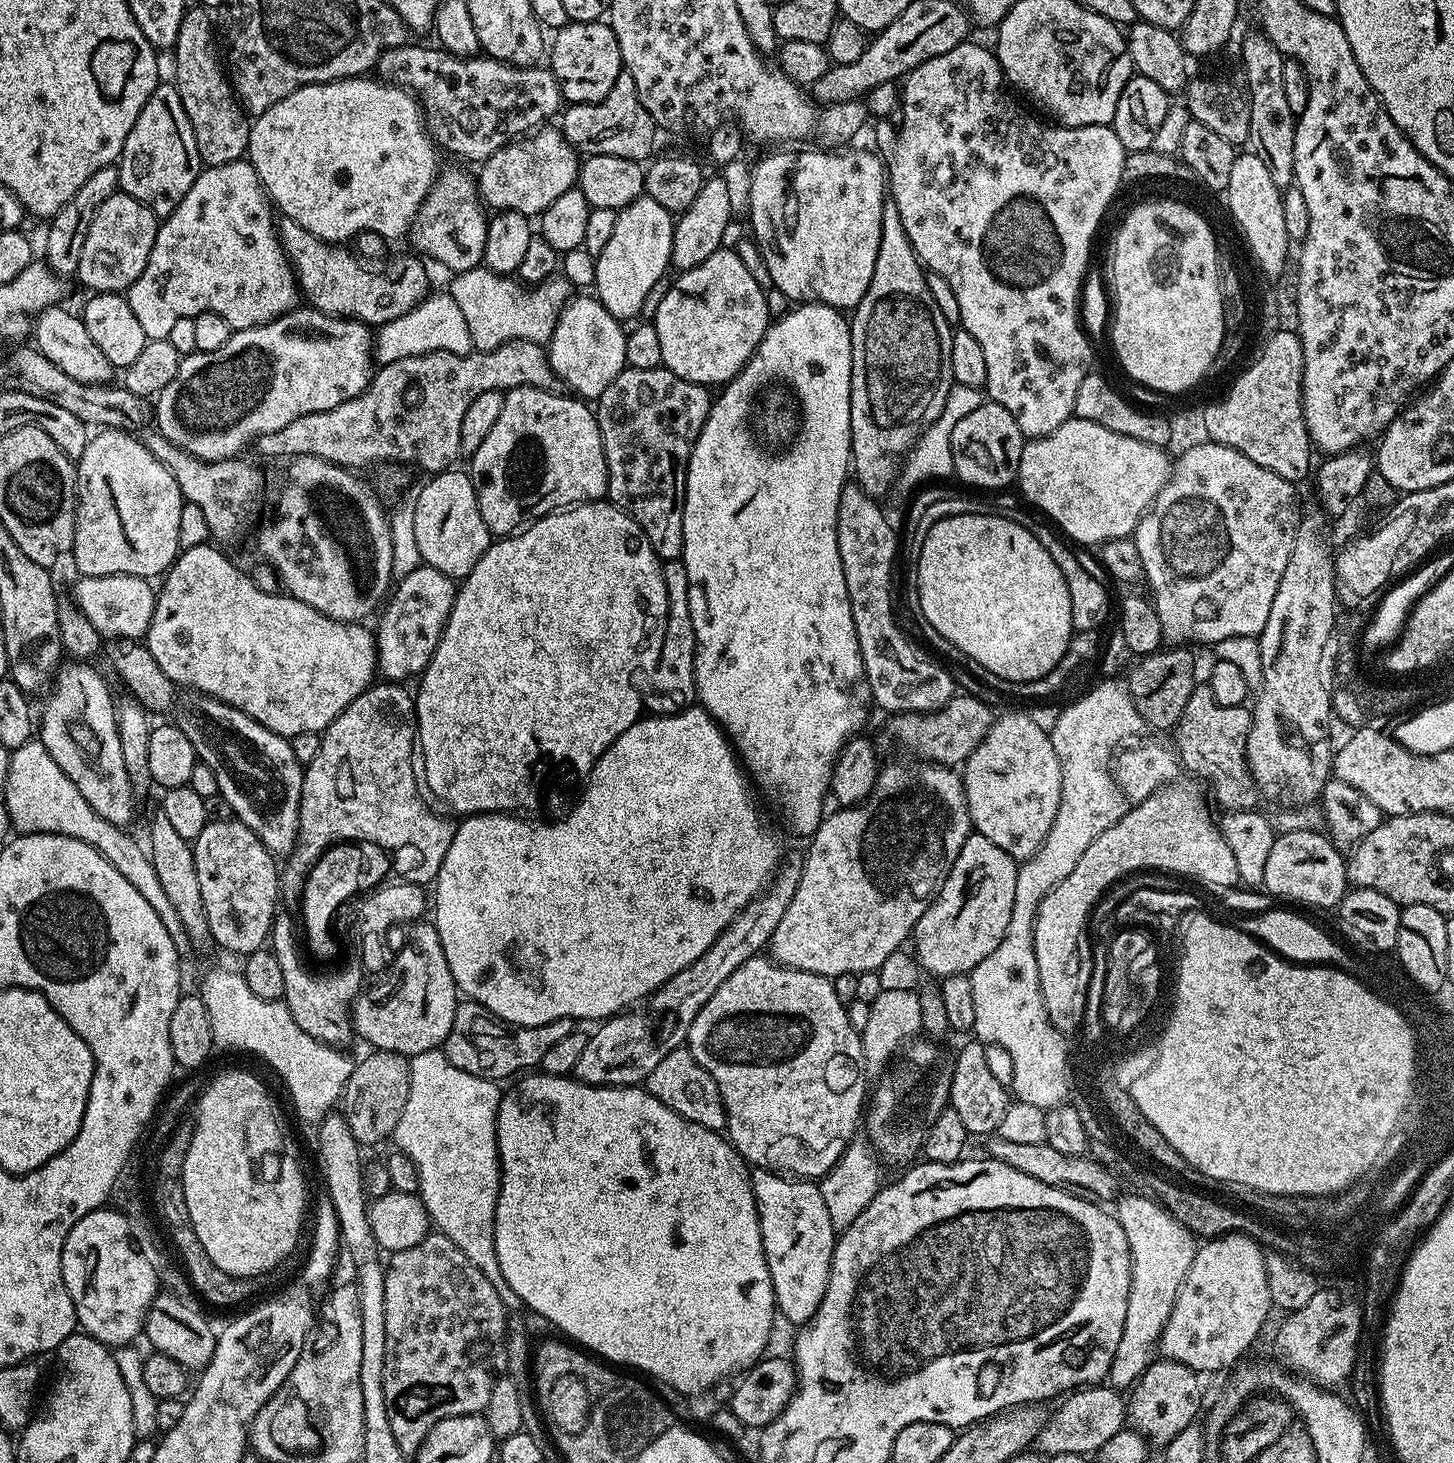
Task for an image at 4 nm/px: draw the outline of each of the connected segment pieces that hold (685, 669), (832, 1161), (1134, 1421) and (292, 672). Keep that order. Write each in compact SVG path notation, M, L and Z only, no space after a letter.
M683 559L663 561L662 578L668 599L666 634L662 638L662 650L660 660L656 663L656 670L651 673L646 684L644 707L649 713L658 716L673 716L675 712L684 711L689 707L690 702L696 700L696 683L694 682L696 635L694 634L694 622L690 622L688 579Z
M764 954L750 958L742 962L742 966L738 966L738 970L734 970L734 974L730 974L730 978L726 978L726 982L722 982L722 986L718 986L714 994L710 994L702 1010L698 1010L698 1018L694 1018L688 1031L686 1047L698 1062L698 1066L702 1066L702 1070L706 1070L710 1078L714 1078L722 1094L722 1102L728 1119L727 1139L731 1140L732 1147L744 1157L749 1165L766 1168L779 1174L787 1174L792 1178L823 1178L838 1163L840 1156L848 1148L848 1144L857 1135L856 1127L859 1124L861 1127L862 1117L866 1112L866 1097L870 1092L870 1084L868 1088L870 1069L864 1061L861 1035L855 1032L854 1026L850 1026L845 1001L838 998L829 977L810 974L806 970L785 968Z
M1157 1358L1152 1361L1127 1397L1127 1419L1131 1427L1142 1433L1153 1445L1163 1446L1171 1442L1186 1426L1197 1423L1204 1392L1200 1389L1201 1377L1190 1366L1177 1360Z
M206 543L183 549L163 577L162 583L164 585L159 585L156 593L154 616L150 618L146 637L146 647L150 650L154 662L158 662L162 674L167 680L171 680L173 685L180 687L181 684L184 688L192 688L188 690L195 690L197 693L226 702L231 708L242 710L242 714L254 718L254 722L266 726L266 730L270 730L274 734L291 738L294 735L306 734L307 732L323 733L325 728L332 725L332 720L338 718L338 714L342 714L342 710L346 706L350 706L350 702L354 702L354 698L358 698L372 687L377 679L376 637L373 629L371 627L364 628L368 626L360 622L332 620L310 606L306 606L304 602L298 602L293 596L287 594L271 596L270 593L263 592L238 565L231 564L218 549L212 547L216 546Z

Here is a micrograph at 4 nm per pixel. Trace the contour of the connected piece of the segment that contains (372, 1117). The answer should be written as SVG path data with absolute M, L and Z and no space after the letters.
M379 1050L369 1053L365 1060L355 1061L342 1097L344 1121L350 1126L350 1134L354 1134L356 1143L361 1146L380 1144L395 1133L398 1118L402 1118L402 1109L406 1106L406 1094L410 1094L409 1057Z

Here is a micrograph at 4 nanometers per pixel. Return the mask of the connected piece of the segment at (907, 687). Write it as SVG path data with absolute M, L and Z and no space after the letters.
M845 483L836 527L838 554L846 574L850 614L854 614L864 677L868 680L875 707L885 708L885 713L936 712L952 700L952 676L942 665L920 660L911 642L896 629L896 620L892 617L892 563L896 560L898 532L892 529L891 522L876 504L879 503L866 495L859 484Z

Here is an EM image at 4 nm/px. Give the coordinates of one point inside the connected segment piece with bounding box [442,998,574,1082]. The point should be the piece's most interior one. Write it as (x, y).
(479, 1042)

